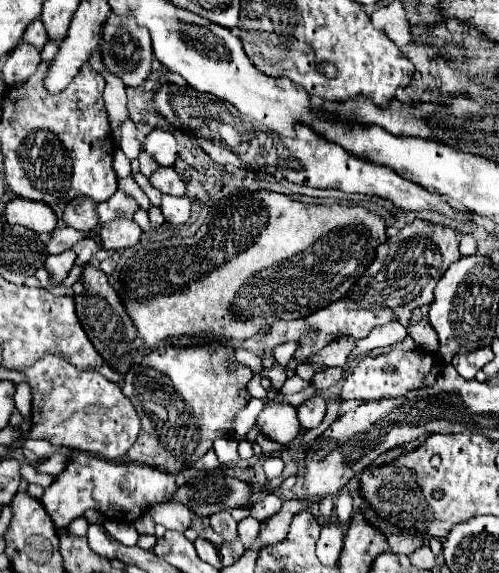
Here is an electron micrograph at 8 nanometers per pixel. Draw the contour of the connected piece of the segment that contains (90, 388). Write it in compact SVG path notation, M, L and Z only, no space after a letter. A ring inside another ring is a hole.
M45 354L35 362L33 366L19 368L27 376L27 382L31 386L31 430L27 438L33 440L47 440L53 446L65 446L71 450L81 450L89 454L103 454L105 458L123 458L123 454L131 448L131 444L137 440L137 434L141 430L139 416L121 392L119 384L109 382L107 378L101 378L101 374L95 374L91 370L79 370L69 360L61 358L59 354Z

